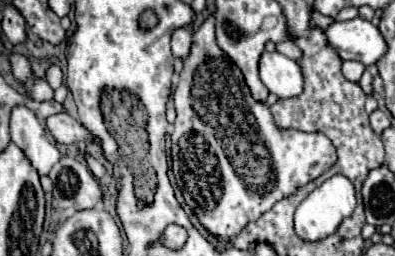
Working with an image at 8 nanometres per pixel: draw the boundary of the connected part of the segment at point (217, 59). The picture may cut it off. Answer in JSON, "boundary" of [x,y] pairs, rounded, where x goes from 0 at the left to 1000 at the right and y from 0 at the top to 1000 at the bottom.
{"boundary":[[[529,63],[489,133],[484,211],[463,242],[458,305],[438,359],[438,391],[448,430],[448,469],[438,484],[433,523],[433,617],[443,703],[463,750],[468,789],[499,836],[509,875],[559,938],[595,930],[630,867],[651,859],[701,781],[737,766],[747,734],[797,703],[853,625],[848,570],[823,523],[706,508],[691,484],[681,414],[651,414],[651,398],[635,383],[610,273],[554,180],[544,180],[539,63]]]}

